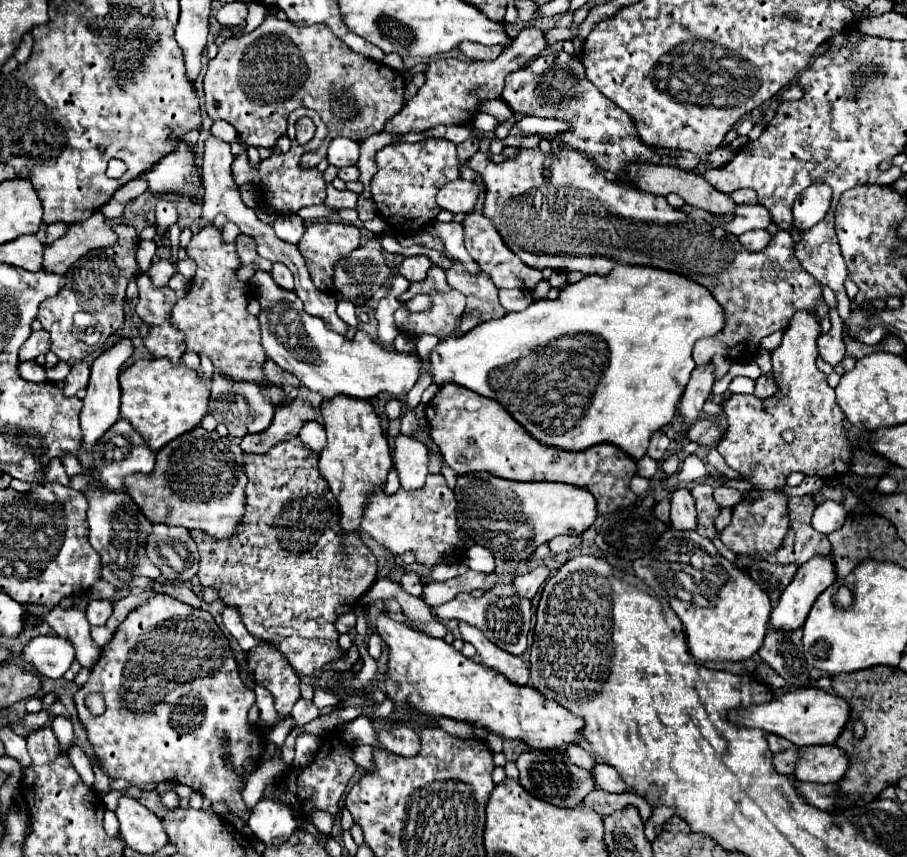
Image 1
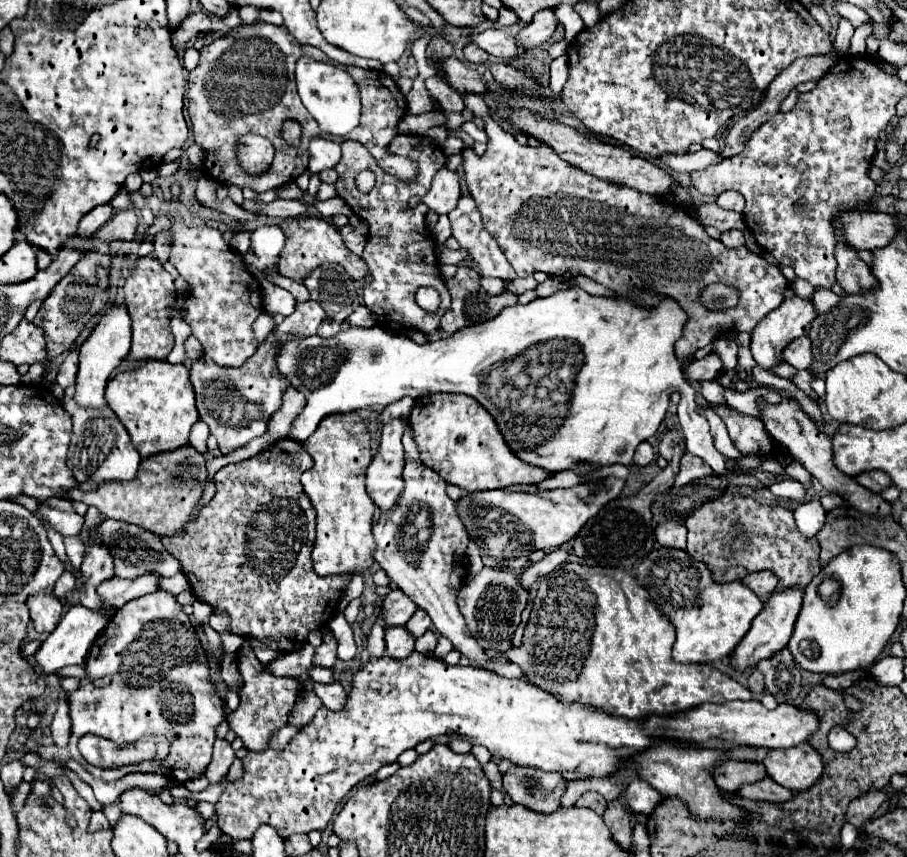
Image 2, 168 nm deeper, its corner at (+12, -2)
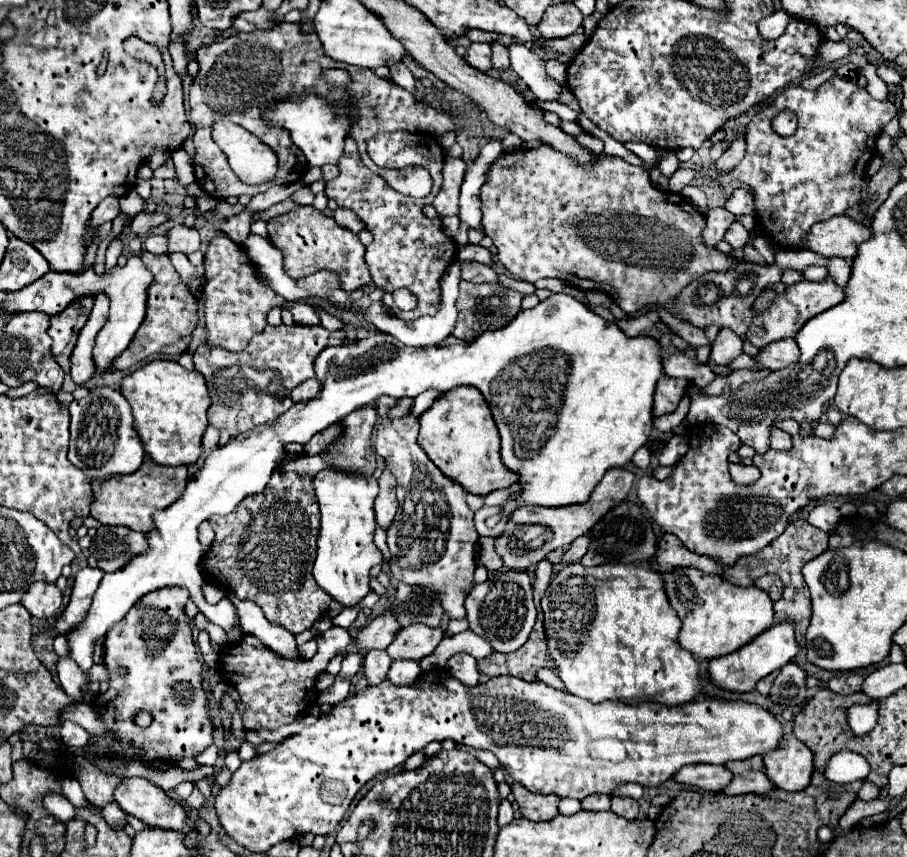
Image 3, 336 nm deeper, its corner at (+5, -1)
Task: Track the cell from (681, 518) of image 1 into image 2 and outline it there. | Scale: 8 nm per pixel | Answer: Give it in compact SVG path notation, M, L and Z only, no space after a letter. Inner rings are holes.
M667 520L663 524L657 526L655 530L655 536L657 536L657 542L665 548L681 548L685 550L685 538L687 538L687 528L681 524L681 522L673 522L673 520Z

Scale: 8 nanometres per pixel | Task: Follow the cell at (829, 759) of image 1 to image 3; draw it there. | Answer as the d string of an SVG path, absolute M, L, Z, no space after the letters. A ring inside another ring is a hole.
M792 733L784 737L780 749L764 755L764 773L784 791L802 791L812 777L812 751Z

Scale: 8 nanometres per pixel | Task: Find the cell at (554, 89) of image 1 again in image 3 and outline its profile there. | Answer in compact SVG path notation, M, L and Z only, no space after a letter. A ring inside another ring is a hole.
M492 43L492 67L494 69L508 69L510 61L508 61L508 51L502 43Z

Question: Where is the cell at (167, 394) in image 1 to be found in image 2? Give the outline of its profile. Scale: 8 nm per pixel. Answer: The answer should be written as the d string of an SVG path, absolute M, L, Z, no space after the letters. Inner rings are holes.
M149 360L135 370L121 372L109 380L105 400L127 428L137 452L143 458L187 446L189 430L199 420L189 370L183 364Z

